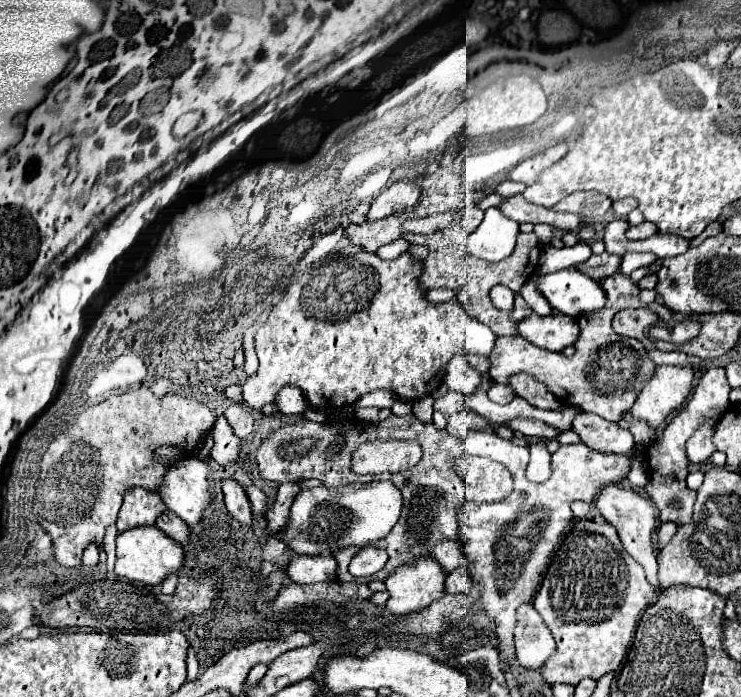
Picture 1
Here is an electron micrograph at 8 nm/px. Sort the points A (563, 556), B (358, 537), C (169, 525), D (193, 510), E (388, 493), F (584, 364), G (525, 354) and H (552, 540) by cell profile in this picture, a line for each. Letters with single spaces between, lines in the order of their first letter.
A
B E
C
D
F G
H

